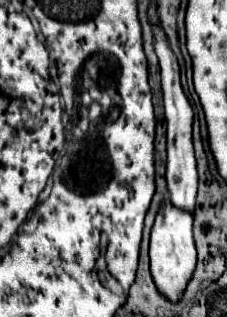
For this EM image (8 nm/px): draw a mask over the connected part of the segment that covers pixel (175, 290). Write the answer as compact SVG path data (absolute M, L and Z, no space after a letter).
M166 199L160 205L160 211L154 219L152 239L150 239L150 271L154 283L168 299L178 301L186 283L190 281L190 275L194 273L194 263L196 263L196 247L192 239L192 215L188 211L174 207L172 201Z

